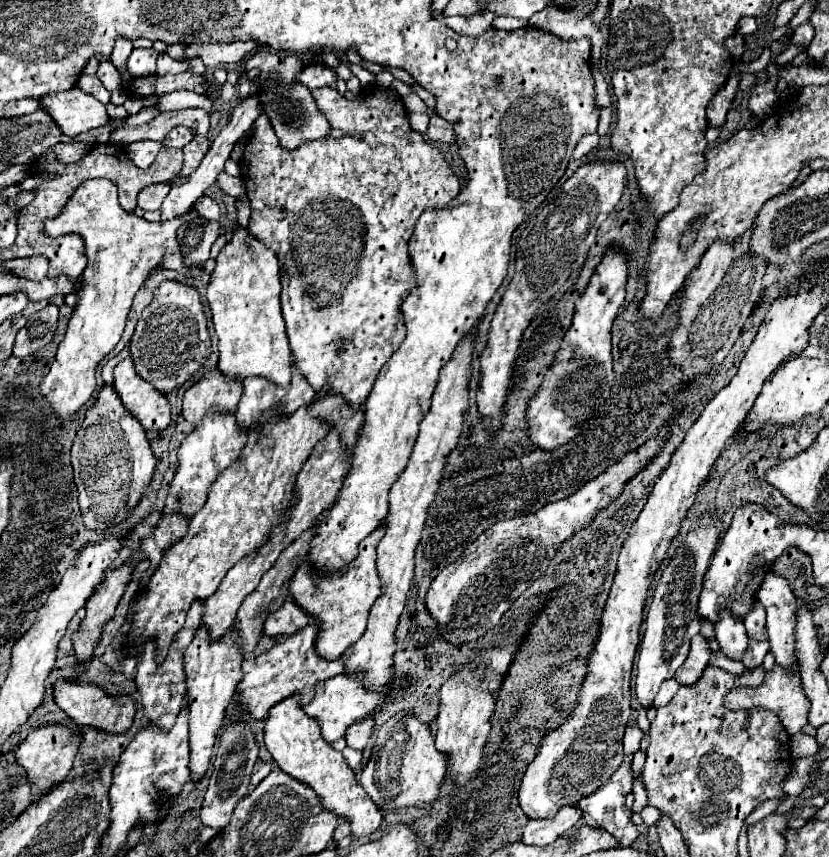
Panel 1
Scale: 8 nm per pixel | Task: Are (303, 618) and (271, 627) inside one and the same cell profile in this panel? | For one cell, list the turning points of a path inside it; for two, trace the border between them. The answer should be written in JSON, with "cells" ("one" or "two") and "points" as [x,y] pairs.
{"cells":"one","points":[[291,609],[281,624]]}

